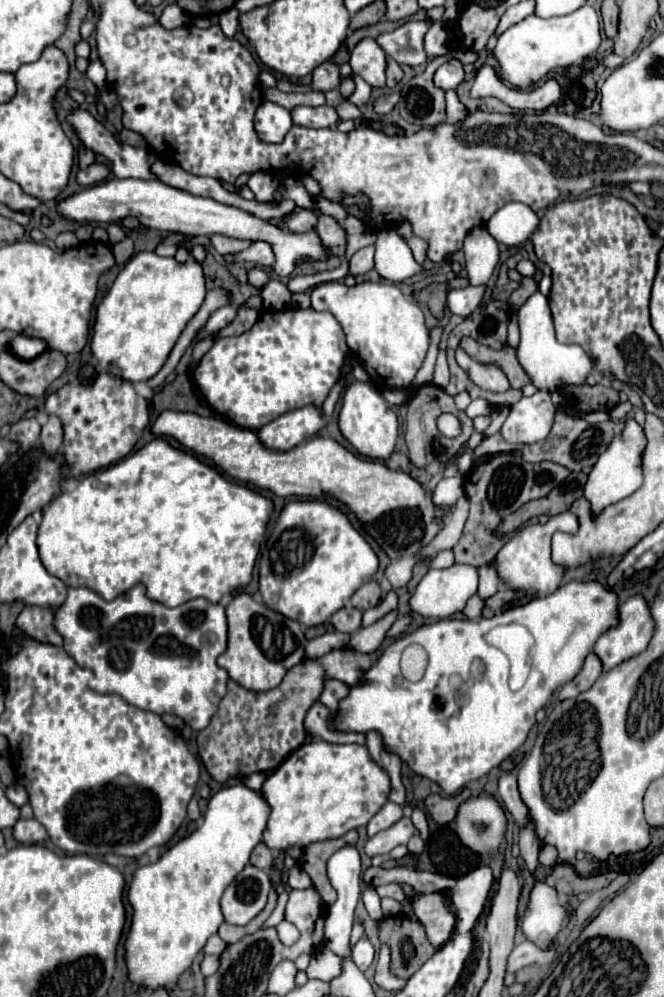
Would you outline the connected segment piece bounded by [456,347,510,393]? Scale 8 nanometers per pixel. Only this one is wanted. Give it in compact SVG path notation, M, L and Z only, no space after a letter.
M458 347L458 351L456 351L456 361L464 371L468 371L470 379L480 389L486 389L492 393L504 393L506 389L510 389L508 377L496 363L478 363L476 359L470 359L470 355L466 355L466 351L462 351L462 347Z

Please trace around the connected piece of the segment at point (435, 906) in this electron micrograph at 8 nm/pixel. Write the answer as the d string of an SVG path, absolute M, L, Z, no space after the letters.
M442 893L416 895L412 899L412 911L426 929L426 939L434 949L440 949L454 933L454 913L444 903Z

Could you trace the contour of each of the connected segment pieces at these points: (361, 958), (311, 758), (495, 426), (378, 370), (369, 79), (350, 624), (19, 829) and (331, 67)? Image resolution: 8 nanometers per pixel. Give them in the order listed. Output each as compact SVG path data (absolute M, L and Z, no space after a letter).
M360 939L360 941L354 945L354 949L352 949L354 963L358 965L358 969L360 969L360 971L366 971L366 969L372 965L374 955L376 955L374 945L372 945L368 939Z
M310 741L298 747L276 771L272 771L262 787L262 795L272 807L268 817L268 827L264 831L264 843L270 849L288 849L288 847L308 847L316 841L338 839L350 829L366 825L374 813L388 801L392 787L390 777L382 767L378 767L368 753L366 745L334 745L326 741Z
M498 407L494 413L492 413L492 421L490 421L490 425L488 425L488 429L486 429L486 435L494 435L500 427L502 427L502 423L504 423L504 419L508 417L508 407Z
M330 281L316 285L310 297L314 311L332 313L342 325L350 351L358 355L370 379L376 383L388 383L390 389L402 389L412 383L426 357L430 337L422 309L404 297L394 283L364 281L354 287L346 287L344 283Z
M362 39L350 53L352 73L362 77L372 87L384 87L386 59L382 47L374 39Z
M346 605L332 615L332 625L340 633L354 633L362 627L362 611L352 605Z
M18 819L18 823L12 827L12 835L18 843L24 845L34 845L34 843L42 843L44 839L48 839L46 829L36 821L36 819Z
M326 61L314 69L314 73L312 73L312 89L314 91L326 93L326 91L338 89L338 85L340 85L338 65L334 65L332 61Z

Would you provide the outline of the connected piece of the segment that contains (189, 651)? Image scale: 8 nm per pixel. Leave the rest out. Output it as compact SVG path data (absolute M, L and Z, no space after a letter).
M142 583L112 601L104 601L88 587L70 587L66 601L54 613L54 629L62 635L64 651L76 661L76 665L92 671L92 691L116 693L126 703L158 715L178 715L192 731L202 731L202 727L210 723L220 699L226 695L228 673L216 665L216 659L224 653L228 639L226 613L222 605L214 605L206 599L192 599L170 609L148 599Z

